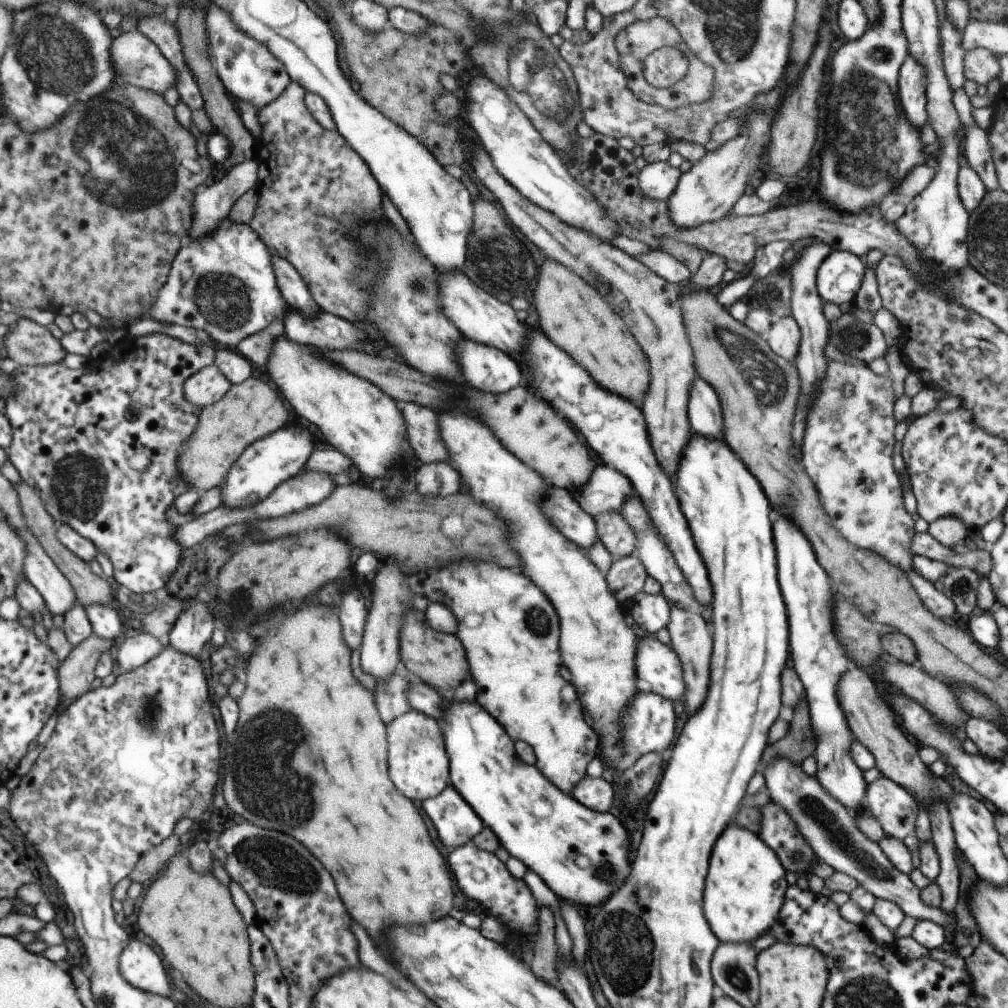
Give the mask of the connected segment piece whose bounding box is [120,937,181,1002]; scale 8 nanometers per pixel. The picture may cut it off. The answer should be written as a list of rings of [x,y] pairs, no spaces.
[[[132,937],[120,959],[123,978],[139,990],[173,997],[177,1002],[181,996],[169,982],[169,974],[163,966],[161,956],[153,950],[154,946],[150,942],[141,942],[141,938]]]

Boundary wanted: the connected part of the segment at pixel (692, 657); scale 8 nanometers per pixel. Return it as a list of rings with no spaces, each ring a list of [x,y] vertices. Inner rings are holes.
[[[670,606],[670,617],[666,626],[669,634],[668,643],[671,649],[678,655],[682,665],[682,676],[685,679],[685,695],[683,696],[683,716],[689,712],[697,710],[705,698],[705,692],[710,688],[711,660],[713,658],[713,644],[711,631],[698,611],[687,612],[677,606]]]

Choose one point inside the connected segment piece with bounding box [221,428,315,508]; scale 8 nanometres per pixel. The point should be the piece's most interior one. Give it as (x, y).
(268, 462)

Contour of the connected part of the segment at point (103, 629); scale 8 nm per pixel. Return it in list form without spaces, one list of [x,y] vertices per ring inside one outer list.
[[[91,604],[85,608],[92,624],[92,629],[97,636],[107,640],[117,640],[123,630],[123,618],[117,604]]]

